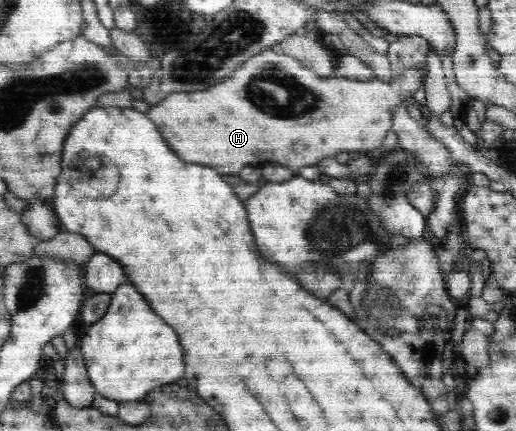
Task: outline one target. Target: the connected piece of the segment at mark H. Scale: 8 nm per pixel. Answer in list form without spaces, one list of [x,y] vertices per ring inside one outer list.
[[[270,47],[269,49],[263,50],[263,52],[259,52],[259,54],[251,56],[249,60],[243,62],[243,64],[233,72],[232,76],[224,79],[215,87],[211,87],[207,91],[169,94],[167,98],[155,104],[155,108],[151,105],[146,116],[150,122],[157,125],[157,129],[161,132],[163,139],[167,141],[167,145],[185,162],[207,165],[222,175],[231,175],[238,174],[241,168],[245,168],[247,164],[253,166],[253,164],[259,164],[265,162],[265,160],[269,160],[269,163],[282,164],[297,174],[298,170],[301,170],[303,166],[315,165],[317,161],[323,161],[324,158],[335,158],[340,152],[349,153],[351,151],[359,151],[360,154],[365,154],[375,150],[375,148],[381,147],[381,143],[385,140],[387,132],[392,130],[393,108],[395,108],[395,106],[404,106],[409,96],[414,96],[415,92],[420,88],[424,89],[426,78],[426,74],[420,72],[419,69],[411,69],[409,72],[395,75],[393,82],[349,80],[349,78],[340,77],[325,78],[312,72],[307,65],[299,62],[296,58],[279,52],[276,47]]]

